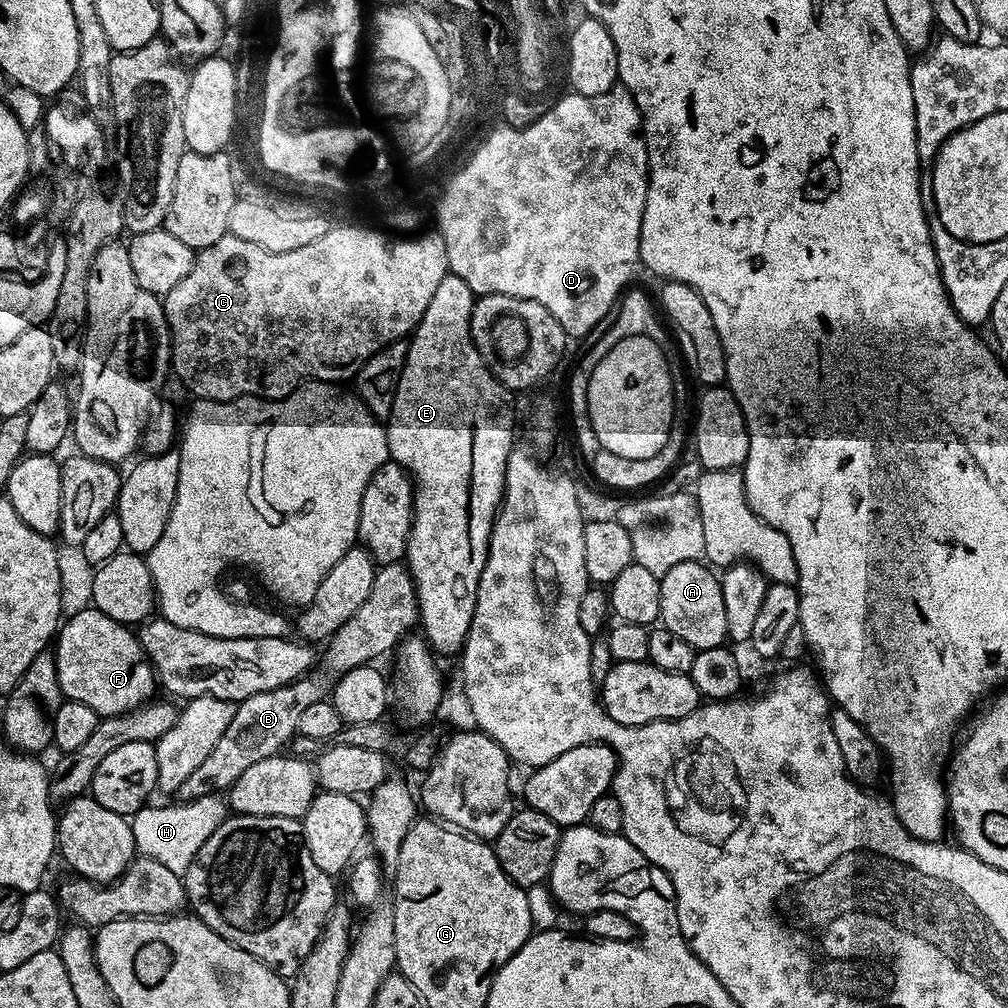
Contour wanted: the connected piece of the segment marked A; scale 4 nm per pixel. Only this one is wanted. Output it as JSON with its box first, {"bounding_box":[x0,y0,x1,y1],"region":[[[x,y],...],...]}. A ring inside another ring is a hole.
{"bounding_box":[660,560,728,650],"region":[[[699,560],[670,566],[670,570],[660,577],[660,620],[663,627],[690,642],[690,646],[697,650],[723,645],[728,640],[728,631],[720,576],[707,563]]]}

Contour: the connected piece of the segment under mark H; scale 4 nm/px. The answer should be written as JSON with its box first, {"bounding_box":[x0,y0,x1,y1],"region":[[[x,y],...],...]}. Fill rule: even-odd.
{"bounding_box":[130,794,230,877],"region":[[[220,794],[203,796],[197,800],[185,800],[176,804],[164,804],[161,808],[145,806],[131,816],[130,823],[137,853],[154,858],[183,877],[184,872],[194,860],[194,854],[202,850],[202,842],[218,830],[218,826],[229,815],[230,809],[225,797]]]}

